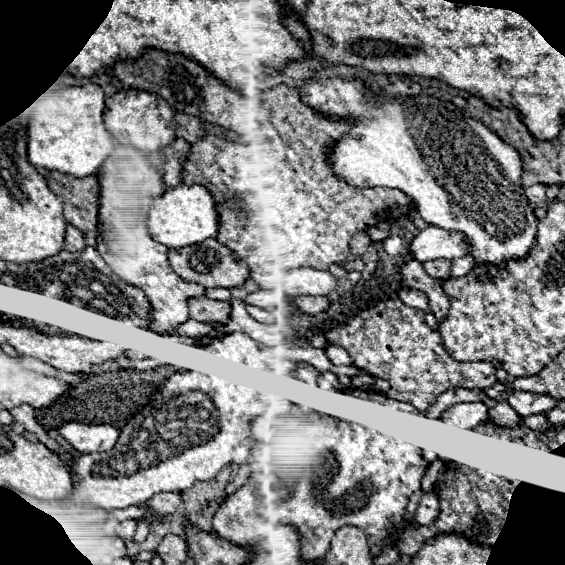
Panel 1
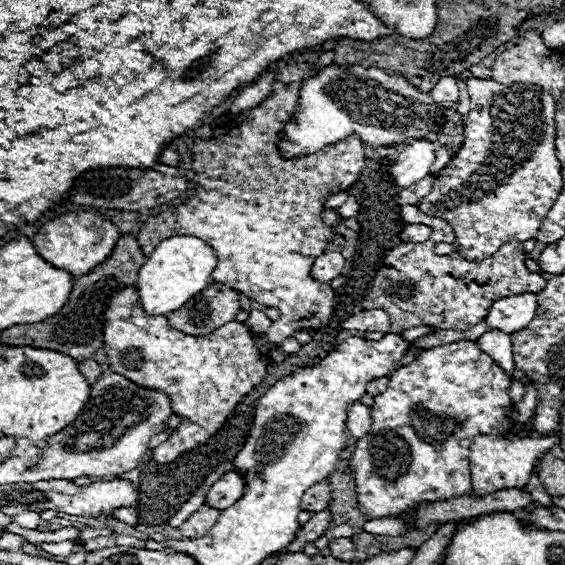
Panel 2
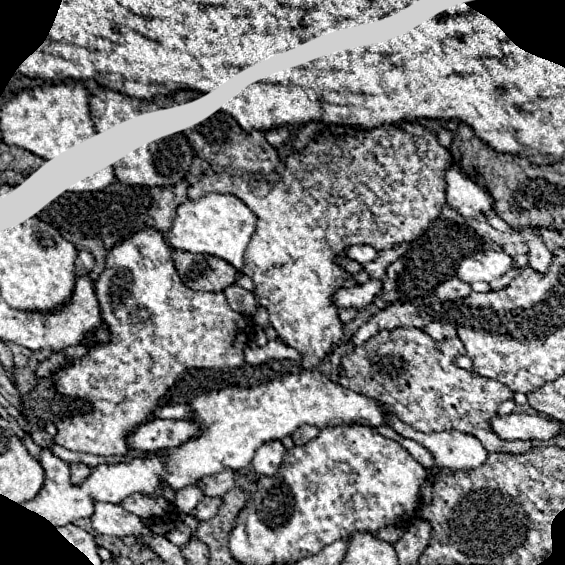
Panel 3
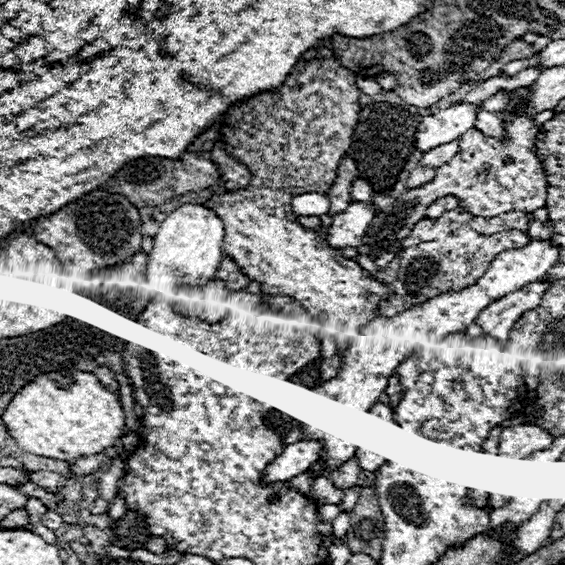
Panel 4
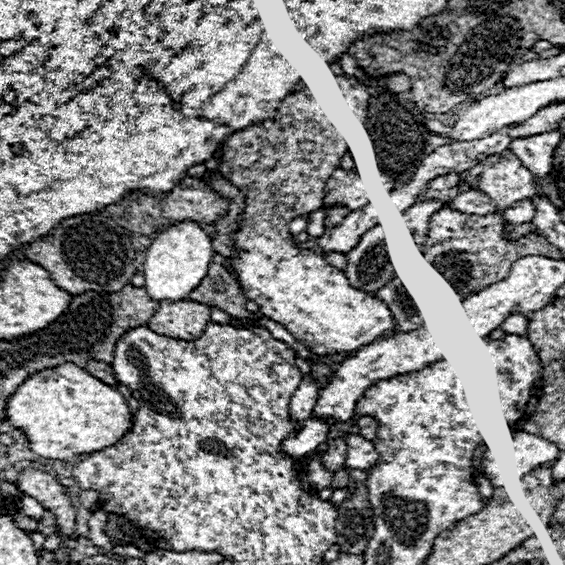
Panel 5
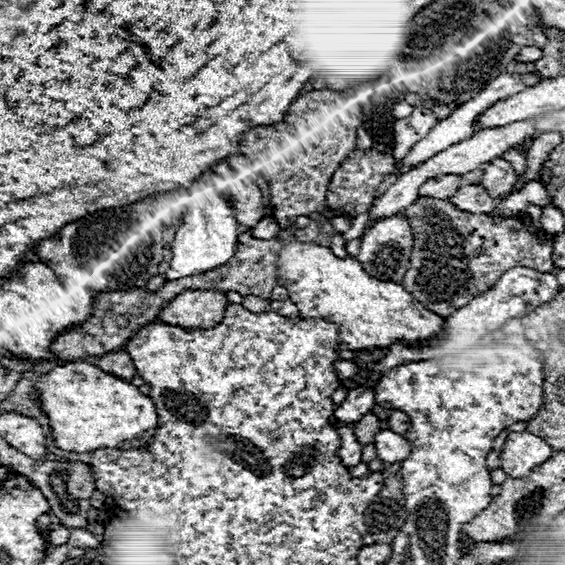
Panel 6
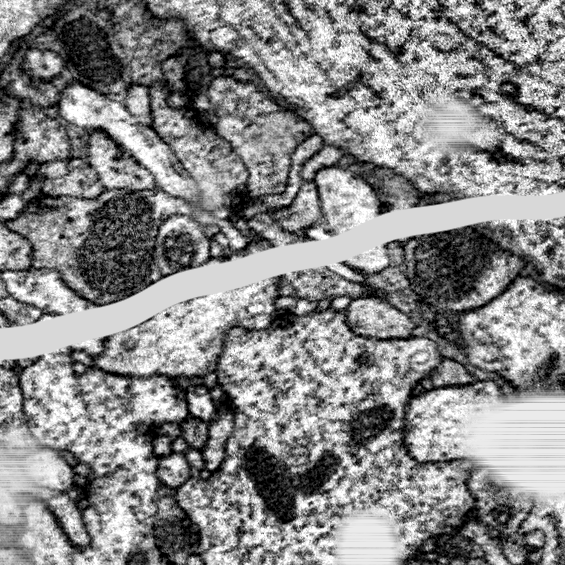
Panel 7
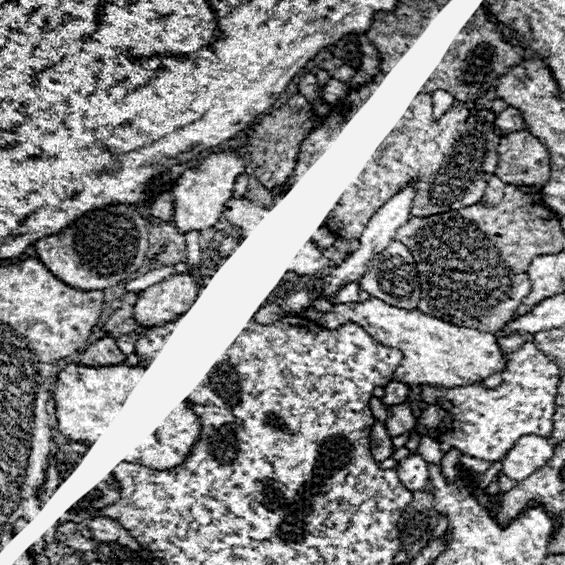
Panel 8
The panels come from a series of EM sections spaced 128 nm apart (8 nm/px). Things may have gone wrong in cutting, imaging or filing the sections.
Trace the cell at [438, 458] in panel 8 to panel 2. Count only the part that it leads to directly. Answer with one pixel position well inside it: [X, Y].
[378, 386]

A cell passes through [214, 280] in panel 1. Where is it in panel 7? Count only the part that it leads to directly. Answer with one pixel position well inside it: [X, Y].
[372, 318]

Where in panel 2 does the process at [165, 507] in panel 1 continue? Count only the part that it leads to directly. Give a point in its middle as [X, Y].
[315, 500]

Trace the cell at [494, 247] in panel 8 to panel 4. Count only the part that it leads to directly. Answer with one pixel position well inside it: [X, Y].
[468, 256]

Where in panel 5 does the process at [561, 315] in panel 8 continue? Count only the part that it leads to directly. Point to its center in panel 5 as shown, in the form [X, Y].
[534, 279]

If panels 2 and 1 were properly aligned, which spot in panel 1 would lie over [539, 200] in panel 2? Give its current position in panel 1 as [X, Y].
[544, 340]

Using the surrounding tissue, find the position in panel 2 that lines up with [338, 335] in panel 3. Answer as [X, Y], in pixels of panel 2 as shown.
[353, 292]

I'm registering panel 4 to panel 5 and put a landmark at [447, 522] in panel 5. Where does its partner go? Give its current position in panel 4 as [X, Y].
[459, 535]

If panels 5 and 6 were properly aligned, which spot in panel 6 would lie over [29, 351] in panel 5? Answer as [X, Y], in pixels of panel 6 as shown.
[36, 346]

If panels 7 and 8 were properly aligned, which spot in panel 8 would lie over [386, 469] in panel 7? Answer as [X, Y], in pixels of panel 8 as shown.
[190, 475]

